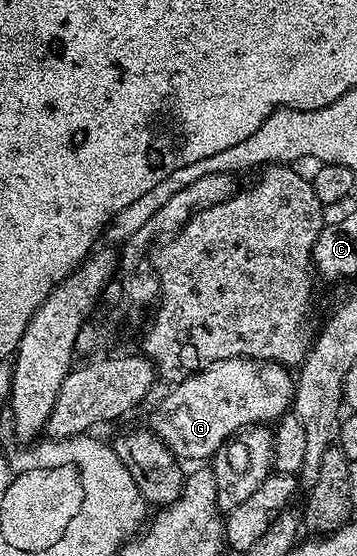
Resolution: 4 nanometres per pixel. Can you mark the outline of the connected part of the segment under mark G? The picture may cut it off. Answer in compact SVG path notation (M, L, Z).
M231 358L207 365L194 376L188 376L180 384L172 385L168 390L170 392L162 398L161 405L153 412L152 432L173 451L173 455L178 460L205 462L205 459L208 461L213 458L218 450L233 440L242 430L268 425L286 415L293 402L295 376L286 365L274 364L271 360Z

